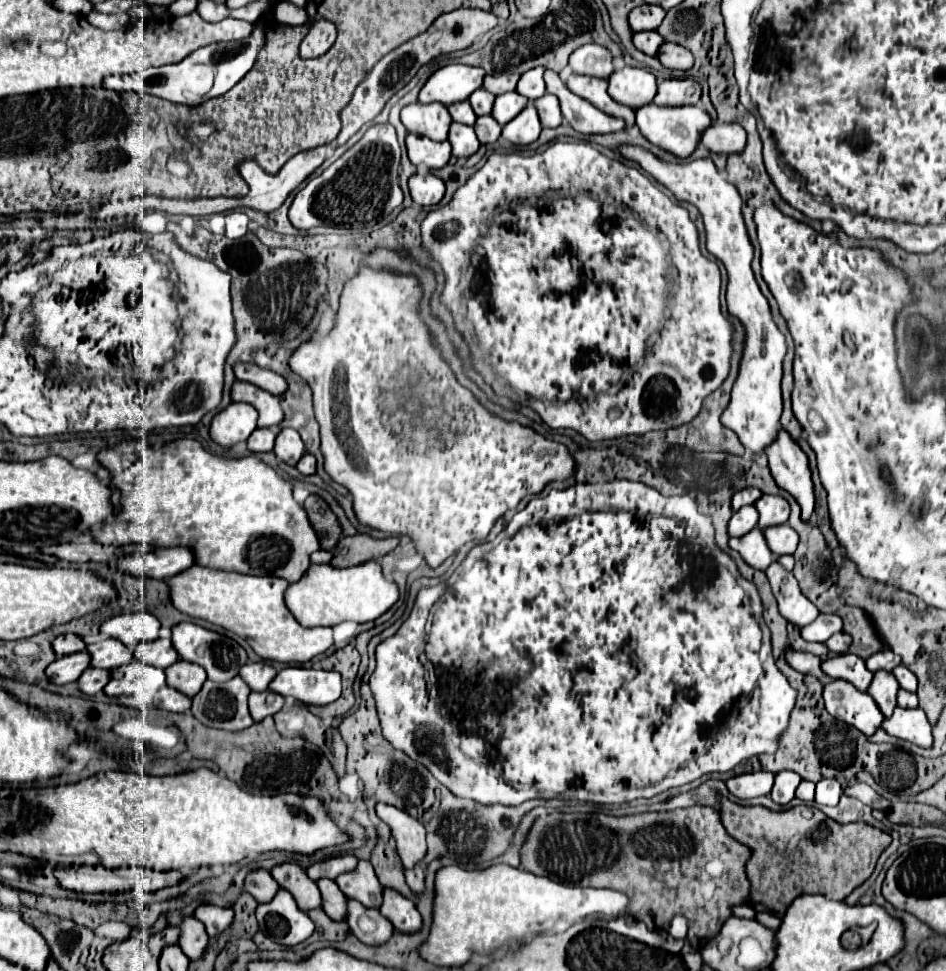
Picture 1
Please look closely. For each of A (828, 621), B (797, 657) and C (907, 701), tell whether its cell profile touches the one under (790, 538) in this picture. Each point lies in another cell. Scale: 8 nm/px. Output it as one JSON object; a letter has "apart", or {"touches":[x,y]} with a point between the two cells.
{"A":"apart","B":"apart","C":"apart"}

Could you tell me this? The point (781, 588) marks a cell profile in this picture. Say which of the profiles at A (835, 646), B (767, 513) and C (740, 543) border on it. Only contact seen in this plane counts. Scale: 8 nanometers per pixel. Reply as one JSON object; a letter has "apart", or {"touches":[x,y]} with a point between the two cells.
{"A":"apart","B":"apart","C":{"touches":[768,565]}}

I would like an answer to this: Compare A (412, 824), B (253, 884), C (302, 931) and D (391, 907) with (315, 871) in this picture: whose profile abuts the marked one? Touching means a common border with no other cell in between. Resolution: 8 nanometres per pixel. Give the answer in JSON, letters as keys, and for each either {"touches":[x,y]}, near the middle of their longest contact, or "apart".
{"A":"apart","B":"apart","C":"apart","D":"apart"}

